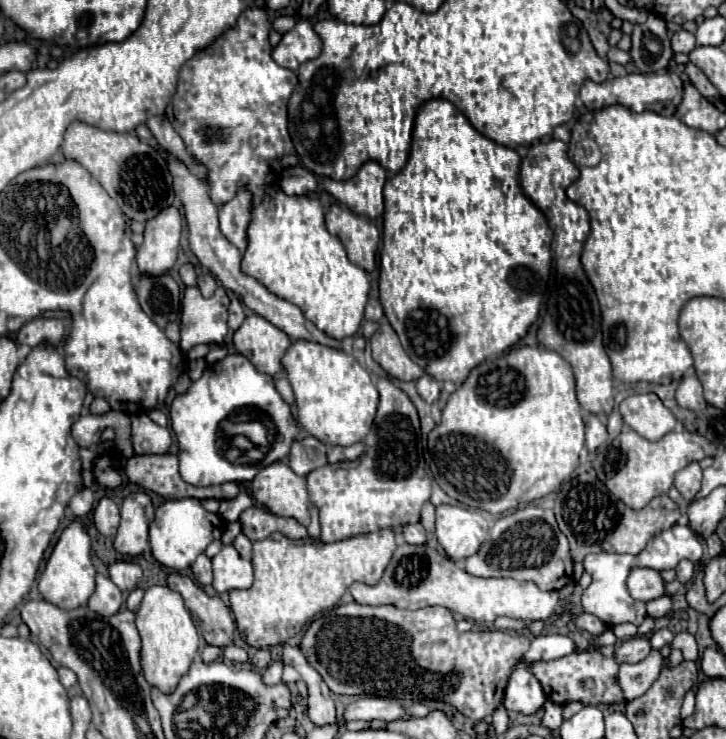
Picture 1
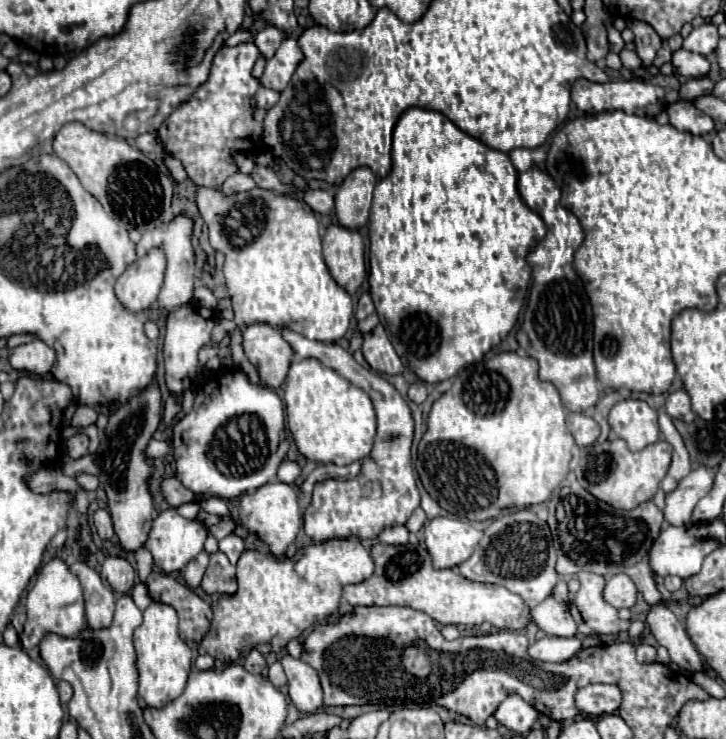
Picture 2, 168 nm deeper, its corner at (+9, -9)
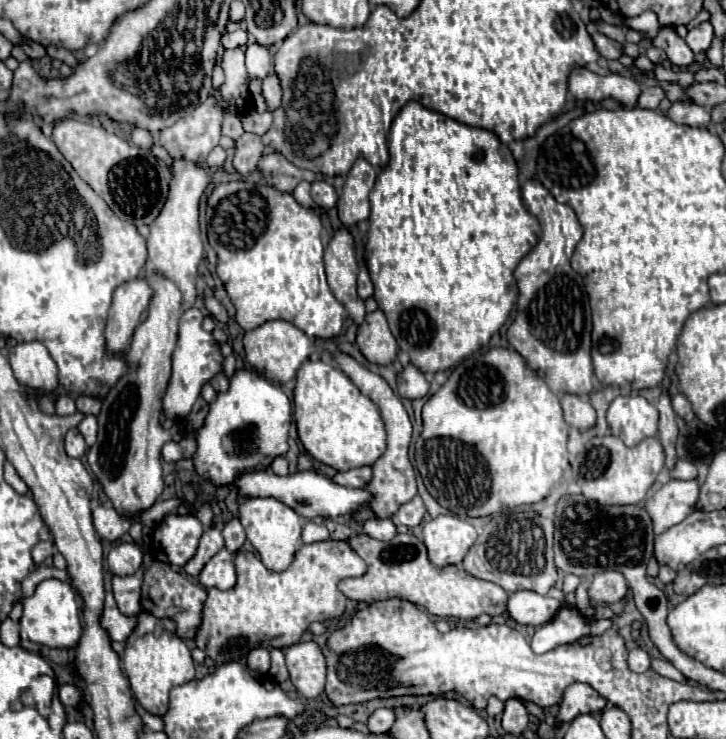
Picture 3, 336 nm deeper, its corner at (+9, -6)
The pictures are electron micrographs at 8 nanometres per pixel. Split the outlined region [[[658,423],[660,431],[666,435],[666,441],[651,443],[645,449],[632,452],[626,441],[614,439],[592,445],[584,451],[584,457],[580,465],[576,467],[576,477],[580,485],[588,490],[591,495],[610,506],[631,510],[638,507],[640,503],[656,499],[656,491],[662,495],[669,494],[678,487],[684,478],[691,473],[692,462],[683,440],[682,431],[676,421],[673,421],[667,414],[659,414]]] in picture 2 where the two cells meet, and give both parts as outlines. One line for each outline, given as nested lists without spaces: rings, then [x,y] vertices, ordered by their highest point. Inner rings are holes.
[[[662,412],[659,414],[658,423],[660,423],[660,431],[666,435],[666,441],[672,448],[670,468],[661,481],[660,491],[662,495],[665,495],[674,491],[691,473],[692,462],[683,440],[682,431],[679,427],[676,431],[676,427],[674,427],[677,425],[676,421],[673,421],[667,412]]]
[[[623,439],[601,444],[596,442],[584,451],[584,457],[576,467],[576,477],[580,485],[596,499],[617,509],[635,509],[640,503],[656,499],[656,491],[660,493],[661,481],[671,465],[671,452],[667,441],[651,443],[638,452],[632,452]]]

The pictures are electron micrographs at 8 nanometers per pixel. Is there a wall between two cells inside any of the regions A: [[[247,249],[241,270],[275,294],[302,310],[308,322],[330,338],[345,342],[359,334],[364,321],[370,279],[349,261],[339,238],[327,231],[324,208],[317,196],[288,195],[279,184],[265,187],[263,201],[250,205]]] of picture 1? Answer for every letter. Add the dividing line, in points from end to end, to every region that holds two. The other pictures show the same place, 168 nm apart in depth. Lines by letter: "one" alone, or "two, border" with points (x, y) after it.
A: one

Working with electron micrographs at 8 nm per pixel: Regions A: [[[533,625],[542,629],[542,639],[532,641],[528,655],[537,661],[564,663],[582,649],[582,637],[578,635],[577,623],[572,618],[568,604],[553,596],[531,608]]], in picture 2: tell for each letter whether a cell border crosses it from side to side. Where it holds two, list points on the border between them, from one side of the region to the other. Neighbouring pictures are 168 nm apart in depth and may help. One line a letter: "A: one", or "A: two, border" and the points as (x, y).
A: two, border (542, 635), (565, 637), (578, 635)

